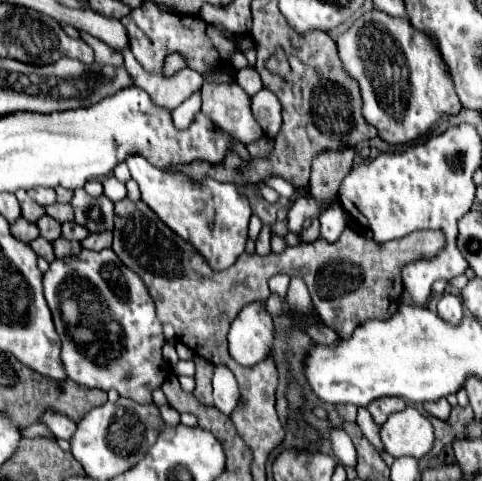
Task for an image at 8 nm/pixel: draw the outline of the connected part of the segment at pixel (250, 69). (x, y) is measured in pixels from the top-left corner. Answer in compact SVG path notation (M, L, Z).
M254 50L246 52L246 58L248 58L249 66L237 71L236 83L240 85L249 96L253 96L263 87L263 84L259 73L255 69L256 52L254 52Z

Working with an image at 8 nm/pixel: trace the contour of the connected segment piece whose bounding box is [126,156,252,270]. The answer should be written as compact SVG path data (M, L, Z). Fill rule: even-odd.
M132 156L126 164L132 172L132 180L140 186L142 202L148 204L174 234L190 244L210 264L210 268L224 270L236 262L236 258L244 252L252 210L234 184L222 184L212 178L192 182L192 178L184 174L176 176L150 168L142 156Z

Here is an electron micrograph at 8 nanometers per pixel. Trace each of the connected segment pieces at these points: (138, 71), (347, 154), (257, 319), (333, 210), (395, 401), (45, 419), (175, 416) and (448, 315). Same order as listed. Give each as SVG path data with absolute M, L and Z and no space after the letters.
M131 50L122 52L124 66L128 70L136 86L150 94L150 98L168 110L174 110L180 106L192 92L196 92L202 86L202 76L190 68L180 70L174 76L166 77L163 75L148 73L134 58Z
M326 150L316 156L312 162L312 174L310 174L310 184L308 190L310 194L318 200L320 206L330 204L330 200L336 198L336 192L340 188L340 182L352 168L354 160L354 150Z
M262 302L246 306L228 332L228 352L242 366L262 362L272 346L274 326Z
M330 206L322 216L320 216L320 236L328 242L336 242L346 228L346 216L340 206Z
M380 398L380 400L374 400L372 404L366 406L366 410L370 412L370 416L374 418L374 422L378 426L384 424L384 420L392 414L392 412L400 412L406 408L406 402L400 400L400 398Z
M46 410L46 412L40 416L38 422L44 424L56 438L62 438L62 440L70 440L72 432L76 430L76 424L74 424L70 418L62 416L62 414L54 412L54 410Z
M164 404L164 406L158 406L158 410L160 410L160 416L162 416L162 420L164 420L164 424L170 424L170 426L176 426L178 422L180 422L180 414L172 408L172 406L168 406L168 404Z
M444 294L442 300L438 302L438 316L450 324L458 324L464 316L462 312L462 302L458 296L452 294Z

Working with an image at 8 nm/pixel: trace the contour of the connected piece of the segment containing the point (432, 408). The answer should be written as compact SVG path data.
M446 398L444 400L438 400L436 404L424 404L424 410L428 414L440 418L440 420L448 420L448 416L450 416L450 404L448 404Z

